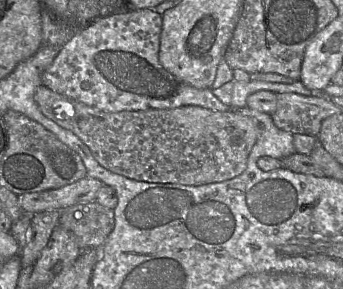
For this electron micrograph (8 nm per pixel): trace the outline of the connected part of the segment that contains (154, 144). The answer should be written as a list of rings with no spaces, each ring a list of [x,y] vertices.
[[[43,84],[36,89],[34,99],[46,117],[76,134],[102,167],[137,181],[202,185],[232,179],[246,170],[249,152],[259,135],[258,122],[236,110],[217,111],[186,105],[110,113],[56,93]]]

